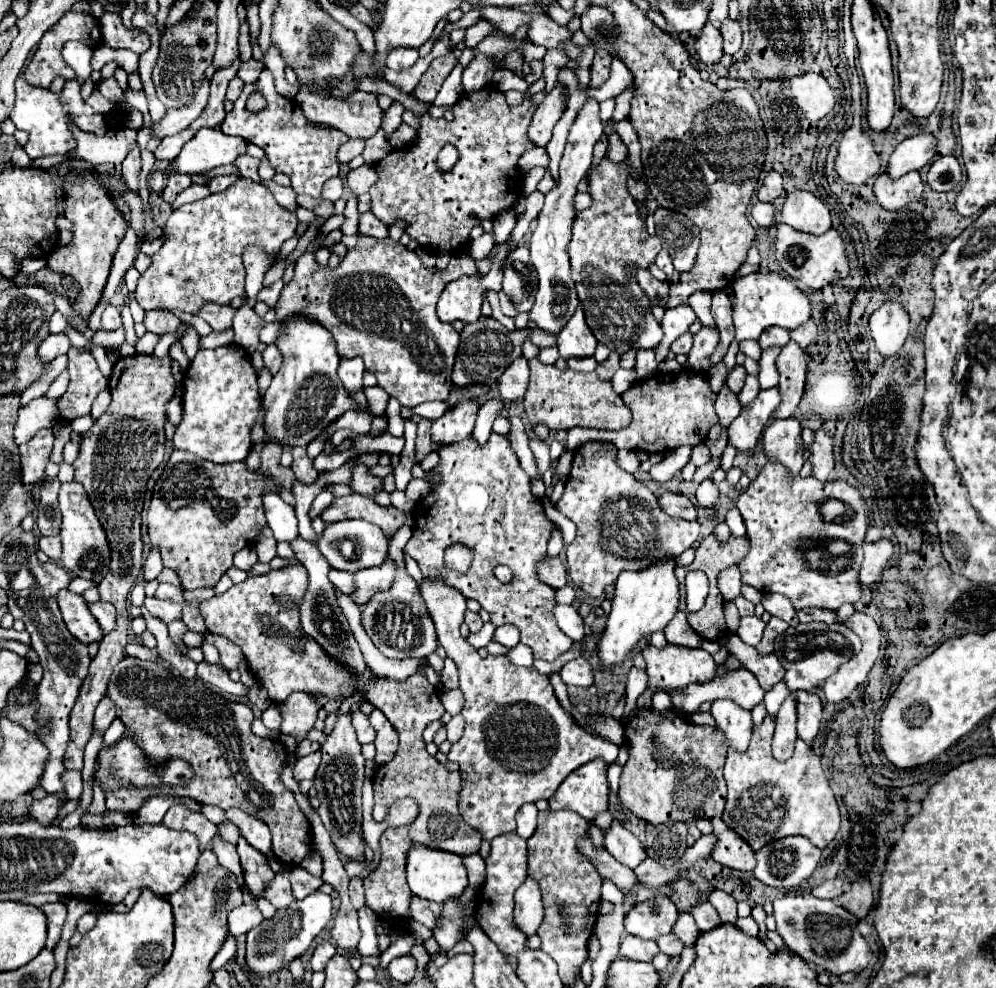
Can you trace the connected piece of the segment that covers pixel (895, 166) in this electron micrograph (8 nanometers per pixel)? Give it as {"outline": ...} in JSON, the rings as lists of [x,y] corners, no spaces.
{"outline":[[[918,132],[896,146],[890,156],[888,172],[894,178],[900,178],[902,172],[920,170],[932,162],[936,156],[936,138],[930,132]]]}

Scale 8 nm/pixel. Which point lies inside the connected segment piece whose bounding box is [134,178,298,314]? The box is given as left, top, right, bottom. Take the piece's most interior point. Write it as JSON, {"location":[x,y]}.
{"location":[201,261]}

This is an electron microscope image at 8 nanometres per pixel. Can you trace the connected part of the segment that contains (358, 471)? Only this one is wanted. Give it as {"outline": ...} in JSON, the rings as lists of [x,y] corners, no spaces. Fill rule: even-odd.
{"outline":[[[356,466],[350,486],[352,486],[352,490],[358,492],[358,494],[374,496],[376,488],[382,486],[382,480],[376,478],[376,476],[370,476],[370,474],[368,474],[368,466]]]}

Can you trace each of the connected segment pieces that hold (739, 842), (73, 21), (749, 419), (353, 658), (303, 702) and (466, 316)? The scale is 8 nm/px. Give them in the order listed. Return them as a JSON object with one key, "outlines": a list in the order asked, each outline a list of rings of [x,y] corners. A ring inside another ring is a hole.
{"outlines":[[[[714,818],[714,832],[718,836],[716,848],[712,850],[712,858],[728,868],[734,870],[754,870],[754,850],[746,844],[744,838],[740,838],[736,832],[732,832],[722,818]]],[[[66,12],[52,28],[48,28],[48,32],[44,34],[44,38],[38,42],[38,48],[30,60],[30,64],[26,66],[22,78],[32,84],[32,86],[40,86],[40,88],[48,88],[52,84],[52,80],[56,76],[64,76],[66,80],[74,80],[74,70],[62,60],[62,46],[68,42],[68,40],[80,40],[88,46],[100,46],[100,32],[98,32],[98,24],[96,24],[96,18],[94,16],[88,16],[88,14],[74,14],[74,12]]],[[[776,388],[762,390],[760,396],[752,402],[752,406],[742,408],[740,416],[726,428],[728,444],[732,444],[740,452],[754,450],[764,428],[772,418],[772,412],[778,406],[780,406],[780,394],[776,392]]],[[[302,537],[296,538],[294,542],[291,542],[291,547],[295,553],[295,558],[300,564],[304,564],[310,576],[310,584],[302,600],[302,606],[300,606],[300,614],[302,614],[302,628],[308,636],[312,636],[328,654],[332,656],[338,656],[342,664],[348,664],[350,668],[354,668],[358,674],[366,672],[366,662],[362,658],[362,652],[358,648],[358,642],[354,640],[352,632],[350,632],[350,626],[342,614],[342,610],[338,608],[336,604],[336,596],[334,596],[334,586],[332,582],[328,580],[328,562],[324,560],[324,556],[320,554],[320,550],[306,542]]],[[[294,692],[292,696],[288,696],[288,700],[280,702],[278,708],[282,710],[284,716],[280,732],[284,736],[294,738],[296,742],[308,736],[308,732],[314,728],[318,720],[318,710],[320,710],[316,698],[304,692]]],[[[460,278],[460,280],[454,280],[450,282],[442,294],[440,294],[440,300],[438,300],[438,318],[442,322],[454,322],[454,320],[462,320],[462,322],[476,322],[480,318],[480,304],[482,304],[482,292],[488,290],[488,288],[482,288],[482,282],[480,278]]]]}

